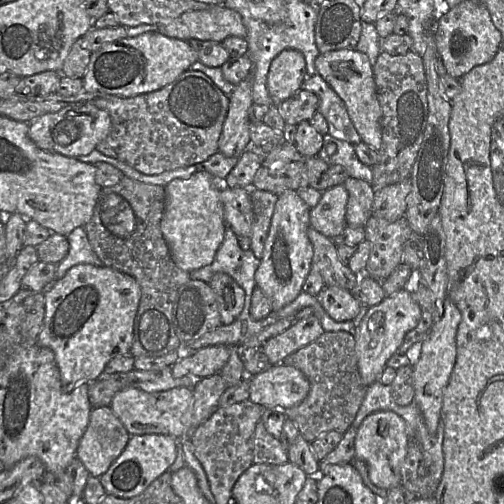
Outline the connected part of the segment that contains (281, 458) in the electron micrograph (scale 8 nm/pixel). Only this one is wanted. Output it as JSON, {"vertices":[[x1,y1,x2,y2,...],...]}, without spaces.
{"vertices":[[260,420,254,432,254,464,281,465,288,462,287,450,279,439,270,434]]}

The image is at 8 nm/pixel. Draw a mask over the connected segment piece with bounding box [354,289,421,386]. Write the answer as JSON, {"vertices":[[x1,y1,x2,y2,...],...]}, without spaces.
{"vertices":[[401,289,385,297,379,304,369,307,354,334,358,370,365,386,379,381,387,361,396,354,405,334,414,329,420,319,420,306,408,289]]}

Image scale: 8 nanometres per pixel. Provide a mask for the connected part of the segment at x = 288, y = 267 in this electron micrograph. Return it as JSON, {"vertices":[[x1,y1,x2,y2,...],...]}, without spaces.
{"vertices":[[286,190,278,195,264,253,255,273,256,286,270,300,273,311,282,309,297,298,311,269,313,246,307,235,310,210,296,191]]}

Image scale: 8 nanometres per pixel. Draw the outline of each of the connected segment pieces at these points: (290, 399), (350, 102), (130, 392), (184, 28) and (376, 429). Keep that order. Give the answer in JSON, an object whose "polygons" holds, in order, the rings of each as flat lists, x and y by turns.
{"polygons":[[[282,363,249,377,249,399,267,409,285,411,297,406,310,391,307,377,299,369]],[[356,49,320,53,315,59,315,69,345,103,362,142,378,151,382,143,382,110,378,101,373,66,368,55]],[[129,387,115,394,110,407,131,436,163,434,183,439,186,438,192,424,193,390,188,387,177,387,149,393]],[[223,5,187,11,168,23,159,23,158,32,171,38,222,43,227,37,246,38,247,30,242,16]],[[375,411,362,421,355,436,355,458,365,462,369,479,374,485,386,490,401,486,401,465,409,439,405,421,393,411]]]}

